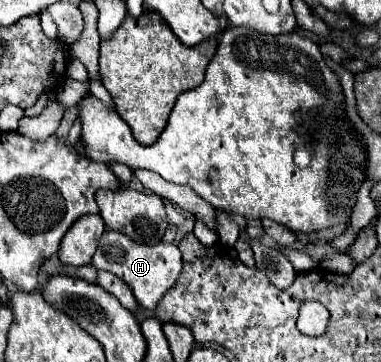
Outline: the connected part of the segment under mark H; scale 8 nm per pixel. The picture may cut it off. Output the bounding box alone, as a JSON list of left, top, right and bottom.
[92,231,180,311]

